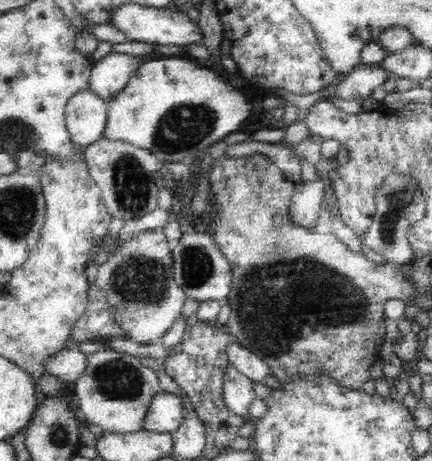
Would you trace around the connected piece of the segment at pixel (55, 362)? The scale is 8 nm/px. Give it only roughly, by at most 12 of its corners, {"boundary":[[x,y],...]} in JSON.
{"boundary":[[63,348],[43,359],[46,373],[74,383],[85,370],[86,354]]}

